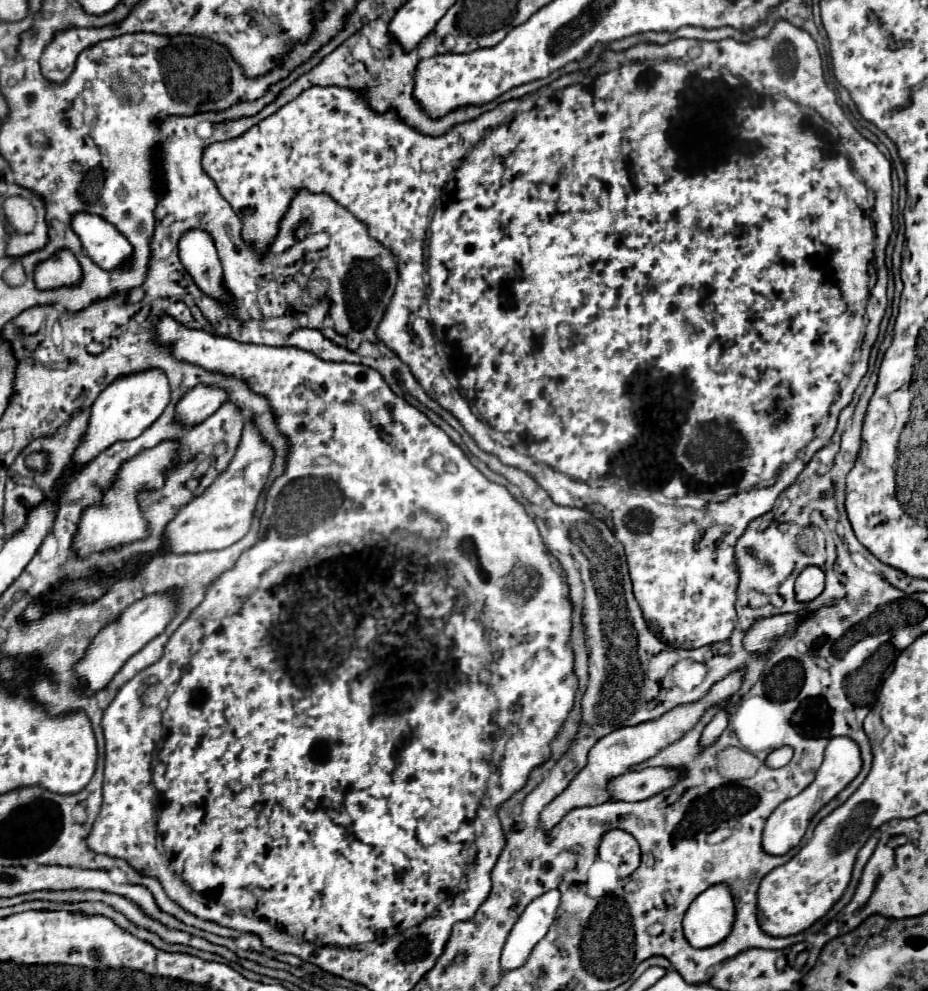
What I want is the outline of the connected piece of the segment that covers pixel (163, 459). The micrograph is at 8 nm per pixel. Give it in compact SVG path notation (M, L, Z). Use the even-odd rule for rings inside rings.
M162 442L156 448L144 450L136 458L124 462L120 474L116 476L116 486L104 496L102 506L88 508L80 520L74 540L74 548L80 558L86 558L90 552L100 552L104 548L140 540L148 534L146 520L142 518L136 502L136 494L140 488L160 488L164 484L164 470L176 462L176 450L176 442Z

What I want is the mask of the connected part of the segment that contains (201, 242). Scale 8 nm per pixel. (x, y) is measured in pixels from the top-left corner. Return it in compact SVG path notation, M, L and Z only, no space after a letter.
M188 230L178 242L178 250L180 262L206 296L218 300L220 304L230 304L234 300L228 288L224 286L222 264L216 254L214 240L208 232Z

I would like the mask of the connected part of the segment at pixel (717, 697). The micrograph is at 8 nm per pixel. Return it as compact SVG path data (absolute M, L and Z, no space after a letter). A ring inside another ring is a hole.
M734 672L730 674L728 678L724 678L722 682L714 684L708 698L700 700L700 702L694 702L694 704L688 704L688 706L680 706L676 710L670 710L668 714L664 714L662 718L654 720L654 722L644 722L644 724L638 724L638 726L632 726L632 728L618 728L614 732L610 732L608 736L600 738L590 754L588 754L588 764L584 766L584 770L580 770L580 774L570 782L570 786L558 796L554 798L540 814L540 822L538 822L538 828L540 832L544 834L550 834L550 830L562 820L562 816L566 812L570 812L572 808L578 808L578 806L594 806L594 804L602 804L608 800L608 794L606 794L606 782L624 774L630 766L634 764L640 764L652 756L656 756L664 746L676 742L686 730L690 730L698 720L700 720L700 714L712 706L712 704L720 704L722 700L730 698L732 694L738 692L740 688L740 680L742 680L742 672Z

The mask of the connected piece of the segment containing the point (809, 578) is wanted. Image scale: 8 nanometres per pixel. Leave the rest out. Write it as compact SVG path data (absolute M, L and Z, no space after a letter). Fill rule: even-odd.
M808 566L796 578L796 600L812 602L824 592L824 586L826 586L824 570L820 570L818 566Z

